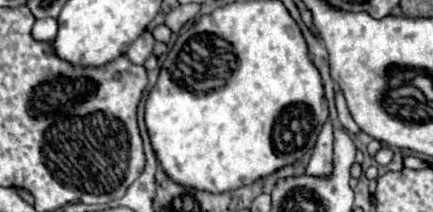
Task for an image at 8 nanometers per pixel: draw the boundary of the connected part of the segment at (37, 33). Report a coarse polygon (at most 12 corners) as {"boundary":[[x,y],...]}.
{"boundary":[[56,18],[36,20],[32,36],[48,42],[58,34]]}

